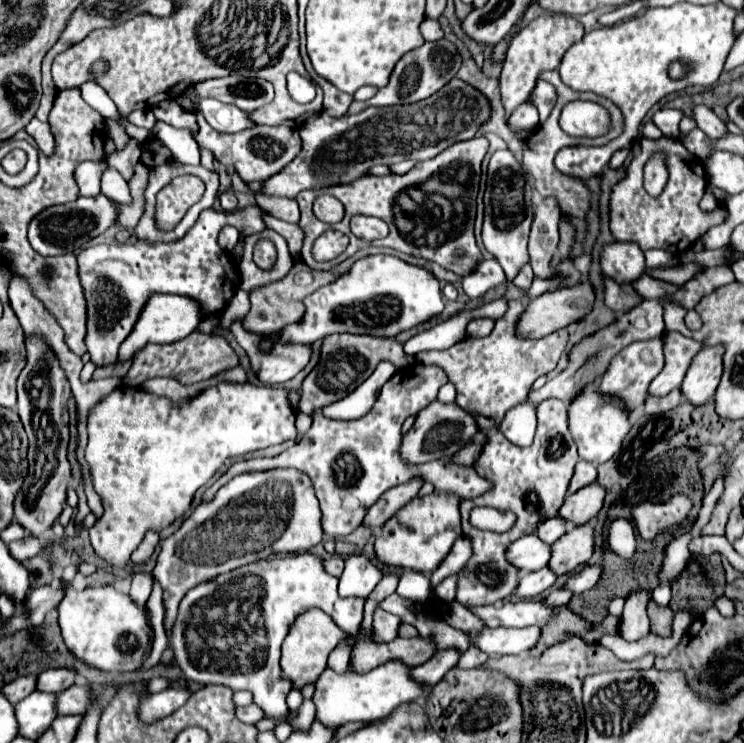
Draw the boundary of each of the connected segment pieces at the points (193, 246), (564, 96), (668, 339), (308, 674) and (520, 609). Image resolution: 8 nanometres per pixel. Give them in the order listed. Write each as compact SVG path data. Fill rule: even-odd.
M249 206L237 212L215 212L215 210L203 210L193 224L193 228L175 242L149 242L149 240L137 240L135 244L100 244L90 246L77 255L79 260L79 278L85 288L85 298L89 304L89 322L87 322L87 350L91 354L91 360L97 366L115 366L119 362L119 344L129 336L129 332L135 326L135 320L147 302L147 298L153 292L161 294L181 294L191 296L203 304L205 312L219 312L225 308L233 294L239 288L239 270L237 264L233 264L233 258L229 260L229 254L219 248L217 234L225 224L235 226L237 230L249 234L259 232L265 228L261 220L263 210L259 206Z
M553 70L553 72L543 72L543 74L541 74L541 80L547 80L547 82L551 82L551 84L555 86L555 90L557 90L557 104L555 104L551 116L549 116L543 124L539 124L537 132L533 130L533 134L523 142L523 168L525 168L525 170L531 174L531 178L535 180L535 190L537 190L541 196L555 196L555 198L559 200L559 206L561 206L561 210L563 210L565 214L575 216L575 218L585 218L587 212L589 212L589 206L591 206L591 190L587 188L587 184L585 184L583 180L573 178L573 176L567 176L567 174L561 174L561 172L555 168L555 164L553 164L555 154L557 154L557 150L561 150L561 148L565 148L565 146L605 146L605 144L609 144L611 140L615 140L615 138L621 136L621 132L623 132L623 114L621 114L621 110L619 110L611 100L607 100L607 98L601 98L601 96L597 96L597 94L587 96L585 92L575 92L575 90L571 90L567 84L561 82L557 70ZM571 100L593 100L593 102L605 106L605 108L609 110L609 114L611 114L611 130L609 130L609 134L607 134L605 138L595 138L595 140L575 140L575 138L567 138L565 132L559 130L559 114L561 114L561 108L563 108L567 102L571 102Z
M665 332L663 334L663 354L665 354L665 368L661 374L651 382L649 394L651 396L667 396L673 388L677 388L685 372L693 360L693 356L703 348L699 340L685 338L679 332Z
M307 610L307 612L299 614L297 620L293 622L293 626L289 628L289 634L287 634L287 638L283 642L283 648L281 648L281 668L283 668L283 674L287 678L291 678L293 688L301 690L305 684L315 682L319 672L323 672L323 668L327 666L329 652L345 636L347 634L325 612Z
M519 600L519 602L505 602L496 607L496 604L473 608L473 614L477 614L487 626L511 626L511 628L523 628L531 624L545 624L553 612L551 606L547 606L543 600Z

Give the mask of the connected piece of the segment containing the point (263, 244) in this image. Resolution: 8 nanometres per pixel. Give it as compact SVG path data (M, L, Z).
M261 238L257 244L255 244L255 250L253 250L253 260L259 268L263 270L271 270L275 266L275 260L277 260L277 250L275 250L275 244L267 238Z

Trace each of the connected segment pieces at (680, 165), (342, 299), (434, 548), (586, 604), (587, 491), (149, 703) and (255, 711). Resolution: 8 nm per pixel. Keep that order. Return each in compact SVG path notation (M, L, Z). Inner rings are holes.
M661 136L657 140L653 138L641 138L635 156L627 168L627 178L619 182L613 188L611 194L611 232L615 240L619 242L635 242L641 250L661 248L665 252L671 252L675 256L683 254L691 248L691 244L703 236L711 226L717 226L725 218L725 208L717 208L715 212L707 214L701 212L699 200L707 188L707 174L699 158L695 158L677 138ZM653 152L665 152L667 154L667 166L669 166L669 182L667 188L659 198L653 198L643 188L643 166L649 160Z
M369 256L357 260L353 268L339 276L335 284L327 284L327 288L319 288L307 298L307 312L303 320L297 324L289 324L281 332L269 336L263 342L263 350L271 348L271 340L279 342L297 342L297 344L313 344L327 336L327 328L331 334L351 332L351 334L373 334L373 336L397 336L403 330L409 330L433 314L443 310L439 280L427 272L425 268L411 266L395 256Z
M423 496L407 502L395 516L391 516L375 538L377 560L391 568L409 568L431 576L449 554L453 542L463 534L459 520L459 500L455 496Z
M609 546L605 548L605 556L603 556L603 574L599 578L599 582L583 592L583 594L575 594L571 598L571 602L567 604L573 612L581 614L583 618L587 618L589 622L599 622L605 616L605 606L609 606L609 602L617 596L627 596L639 588L645 590L653 590L657 588L657 572L661 570L661 564L665 560L665 552L663 550L635 550L633 558L625 560L621 556L617 556ZM589 610L593 612L593 616L589 616Z
M589 484L587 488L581 488L579 492L571 494L565 498L565 504L561 506L559 514L571 524L579 526L585 524L589 520L593 520L599 510L603 508L603 500L605 500L607 490L601 484Z
M167 688L159 694L147 696L147 700L143 700L139 708L139 716L143 716L143 720L159 720L181 708L189 700L189 696L191 692L187 688Z
M251 704L251 706L245 706L245 708L237 708L237 718L241 722L247 722L247 724L257 724L259 720L267 718L267 714L257 704Z

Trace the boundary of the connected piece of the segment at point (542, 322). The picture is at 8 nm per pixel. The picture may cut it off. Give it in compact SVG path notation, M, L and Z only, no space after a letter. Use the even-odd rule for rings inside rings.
M579 282L571 288L557 288L545 292L527 304L523 312L523 320L519 320L519 336L541 338L559 328L567 328L571 322L583 320L593 310L593 302L595 302L595 288L591 282Z

